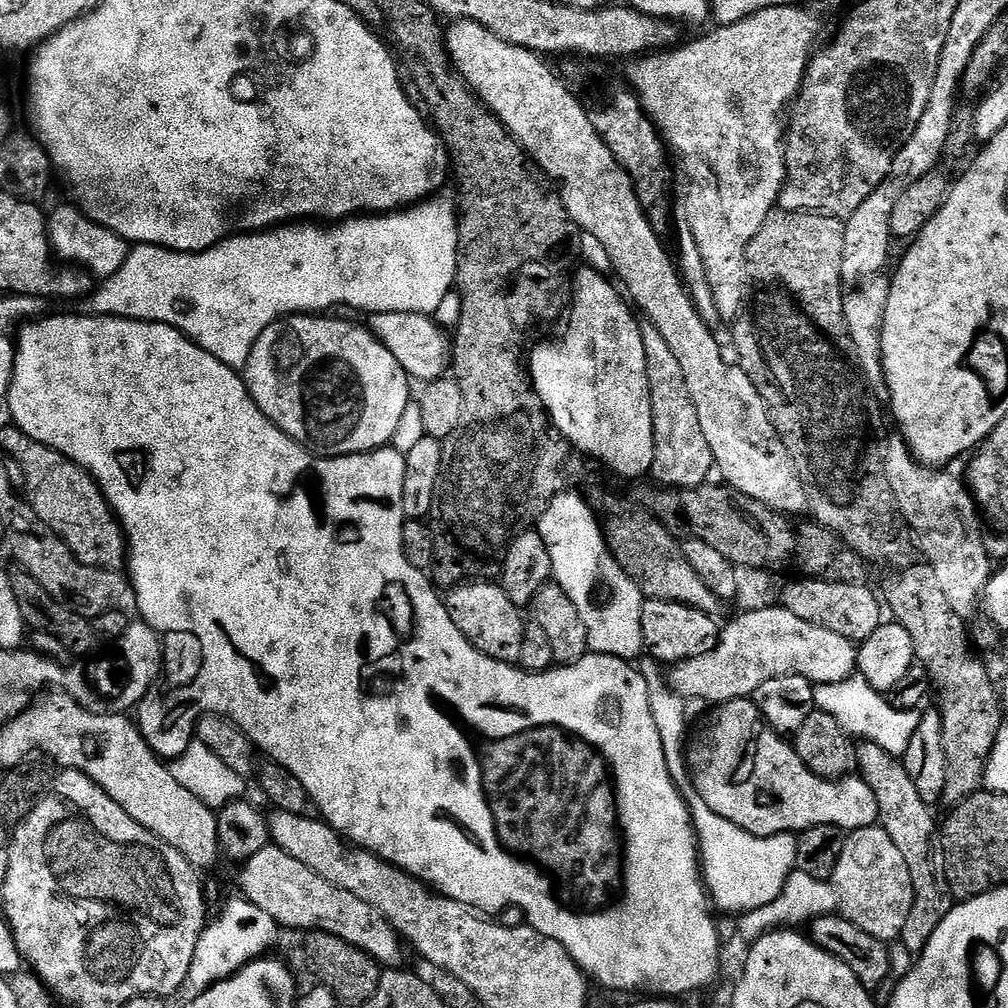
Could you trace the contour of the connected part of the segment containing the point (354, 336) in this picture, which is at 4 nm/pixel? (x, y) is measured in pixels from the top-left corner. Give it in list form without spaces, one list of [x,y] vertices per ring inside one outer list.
[[[297,314],[295,316],[286,316],[282,320],[277,320],[275,324],[271,324],[258,338],[258,342],[252,351],[252,357],[246,365],[247,386],[262,411],[271,420],[277,422],[283,421],[283,416],[300,416],[304,412],[304,428],[308,431],[309,438],[328,456],[356,456],[360,452],[374,452],[377,448],[391,445],[392,439],[396,437],[396,432],[400,428],[402,414],[406,414],[409,404],[413,403],[414,400],[414,396],[412,396],[414,384],[409,377],[408,371],[401,366],[398,358],[394,356],[391,350],[376,337],[375,332],[367,327],[364,328],[359,328],[352,320],[339,320],[336,314]]]

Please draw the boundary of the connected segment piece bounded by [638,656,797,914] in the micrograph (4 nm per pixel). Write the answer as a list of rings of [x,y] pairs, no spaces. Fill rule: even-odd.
[[[643,657],[638,667],[647,678],[648,692],[651,694],[651,712],[658,723],[659,737],[663,742],[663,753],[666,754],[667,769],[674,778],[676,788],[683,794],[692,813],[692,824],[696,827],[696,838],[702,859],[702,875],[715,911],[736,912],[743,914],[769,906],[782,895],[787,879],[796,867],[796,841],[792,834],[782,836],[755,836],[714,814],[706,806],[706,798],[698,794],[688,768],[686,724],[688,722],[687,699],[675,692],[667,677],[661,676],[663,669],[652,657]]]

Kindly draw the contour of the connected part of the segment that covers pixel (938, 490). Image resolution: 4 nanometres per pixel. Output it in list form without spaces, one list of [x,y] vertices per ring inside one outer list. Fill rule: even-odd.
[[[889,439],[884,454],[886,479],[909,529],[920,539],[927,567],[934,570],[934,578],[942,586],[950,606],[959,616],[977,615],[982,593],[994,571],[993,557],[988,555],[986,532],[980,529],[982,516],[971,491],[963,479],[951,476],[948,470],[928,468],[918,462],[903,439]]]

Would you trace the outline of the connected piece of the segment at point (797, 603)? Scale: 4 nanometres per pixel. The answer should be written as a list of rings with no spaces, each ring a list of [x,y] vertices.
[[[800,578],[793,588],[783,589],[782,604],[783,607],[790,610],[790,614],[798,614],[798,618],[806,618],[806,622],[810,622],[814,626],[822,626],[826,630],[834,630],[834,634],[842,634],[842,638],[853,642],[863,642],[866,638],[870,638],[870,634],[874,634],[874,630],[878,630],[878,626],[882,623],[880,616],[880,604],[882,608],[882,600],[875,596],[868,589],[867,583],[851,584],[850,582],[838,582],[837,580],[826,580],[823,578]]]

